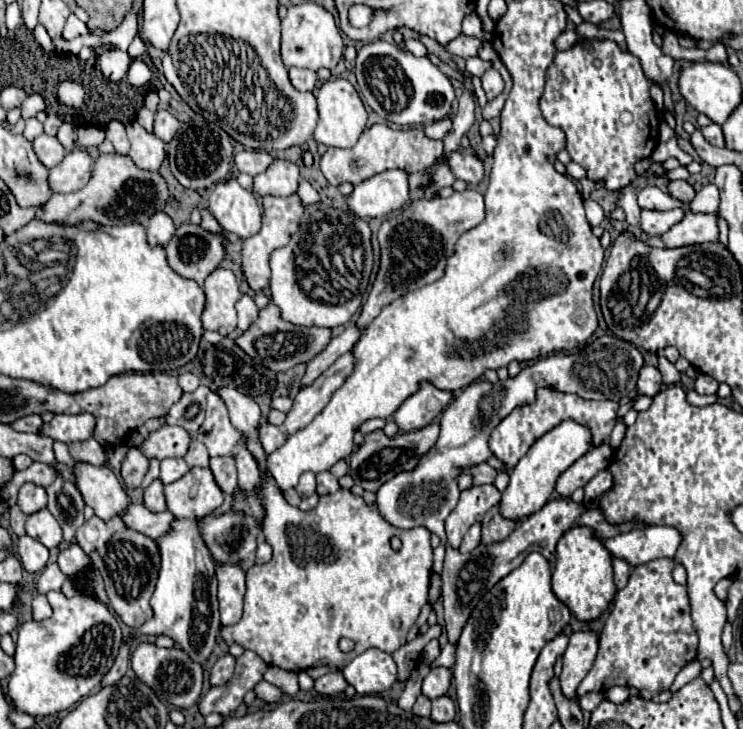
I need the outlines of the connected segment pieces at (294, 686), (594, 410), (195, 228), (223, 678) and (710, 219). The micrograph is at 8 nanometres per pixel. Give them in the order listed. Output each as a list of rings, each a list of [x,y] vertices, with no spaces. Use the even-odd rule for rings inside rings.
[[[269,667],[265,671],[265,679],[273,685],[277,685],[279,689],[283,689],[283,693],[287,695],[295,695],[299,691],[299,683],[297,683],[297,673],[293,671],[285,671],[279,667]]]
[[[545,387],[545,389],[537,391],[535,403],[515,407],[495,427],[495,431],[491,433],[489,447],[491,447],[493,455],[505,463],[505,469],[511,471],[517,465],[517,461],[529,451],[529,447],[539,437],[543,437],[543,433],[551,431],[555,425],[559,425],[565,419],[579,421],[579,425],[587,425],[591,431],[591,445],[601,445],[603,441],[609,439],[609,435],[617,423],[617,409],[619,409],[619,403],[615,403],[615,401],[589,401],[589,399],[583,399],[575,393],[561,393],[557,389]]]
[[[199,225],[177,227],[173,239],[165,245],[167,263],[175,273],[185,279],[193,279],[203,287],[205,277],[219,267],[225,257],[225,243],[219,235],[213,235]]]
[[[223,655],[215,661],[213,669],[211,669],[211,685],[223,685],[233,677],[233,669],[235,669],[235,657],[233,655]]]
[[[687,213],[681,223],[661,235],[667,247],[685,247],[707,241],[719,241],[719,225],[715,213]]]

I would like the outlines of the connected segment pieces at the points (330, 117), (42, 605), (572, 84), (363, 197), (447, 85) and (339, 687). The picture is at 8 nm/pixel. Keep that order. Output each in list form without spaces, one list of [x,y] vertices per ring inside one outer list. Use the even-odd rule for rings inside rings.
[[[329,79],[319,87],[317,103],[319,103],[319,123],[313,135],[315,141],[327,147],[353,147],[367,123],[367,111],[355,87],[345,79]]]
[[[37,595],[33,599],[31,609],[33,609],[33,621],[43,621],[43,619],[47,619],[53,613],[53,609],[51,609],[51,605],[49,605],[45,595]]]
[[[611,39],[583,41],[567,51],[559,51],[547,69],[539,107],[549,125],[563,129],[565,149],[571,161],[579,163],[591,181],[603,181],[609,191],[621,191],[629,185],[637,177],[635,163],[647,159],[659,141],[659,113],[649,95],[649,81],[643,75],[641,63],[633,53],[625,53]],[[623,115],[629,115],[629,121],[625,121]]]
[[[395,169],[387,173],[377,173],[375,177],[369,177],[367,181],[355,185],[353,191],[345,197],[345,203],[355,217],[371,219],[401,209],[407,199],[407,173]]]
[[[375,41],[373,45],[367,45],[367,47],[363,47],[359,53],[357,53],[357,61],[355,61],[355,75],[357,75],[357,83],[359,83],[359,87],[361,87],[361,93],[365,95],[365,99],[367,99],[367,103],[369,103],[369,107],[375,111],[375,113],[379,113],[383,119],[387,119],[387,121],[391,121],[391,123],[395,123],[395,125],[423,125],[423,123],[433,123],[433,121],[439,121],[439,119],[443,119],[443,117],[447,117],[447,113],[449,113],[449,109],[451,109],[451,103],[453,103],[453,99],[455,99],[455,91],[453,91],[453,85],[451,85],[451,81],[427,59],[427,57],[421,57],[421,59],[417,59],[415,55],[405,55],[405,63],[401,63],[401,67],[403,69],[409,69],[409,79],[411,79],[411,85],[413,85],[413,97],[411,97],[411,101],[409,101],[409,105],[403,109],[403,111],[399,111],[399,113],[387,113],[379,103],[377,103],[377,99],[373,97],[373,93],[369,91],[369,87],[367,87],[367,81],[365,81],[365,75],[363,75],[363,65],[365,65],[365,61],[369,59],[369,57],[373,57],[373,55],[389,55],[391,59],[395,59],[395,61],[399,61],[399,55],[393,55],[391,53],[393,51],[393,47],[381,47],[381,41]]]
[[[329,673],[315,681],[315,691],[321,695],[339,695],[347,689],[347,681],[341,673]]]

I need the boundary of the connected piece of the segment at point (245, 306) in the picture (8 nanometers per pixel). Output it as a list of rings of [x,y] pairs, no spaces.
[[[241,295],[241,299],[235,303],[235,309],[239,315],[239,329],[241,331],[245,331],[257,319],[257,313],[259,313],[259,309],[255,307],[255,303],[249,295]]]

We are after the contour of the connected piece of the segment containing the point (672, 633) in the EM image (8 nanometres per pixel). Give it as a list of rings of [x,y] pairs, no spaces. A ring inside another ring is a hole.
[[[655,559],[631,571],[629,585],[615,595],[613,609],[599,637],[599,653],[591,671],[579,683],[577,695],[607,691],[615,685],[637,687],[643,699],[671,687],[675,675],[695,659],[697,633],[689,615],[687,587],[673,581],[673,559]]]

